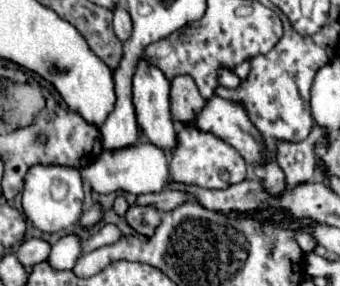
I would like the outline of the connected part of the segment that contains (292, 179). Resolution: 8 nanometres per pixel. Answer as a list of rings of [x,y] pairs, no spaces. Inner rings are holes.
[[[314,126],[310,136],[298,144],[280,142],[278,144],[278,164],[286,174],[288,188],[296,188],[304,182],[312,182],[316,176],[316,154],[314,146],[322,138],[322,130]]]

